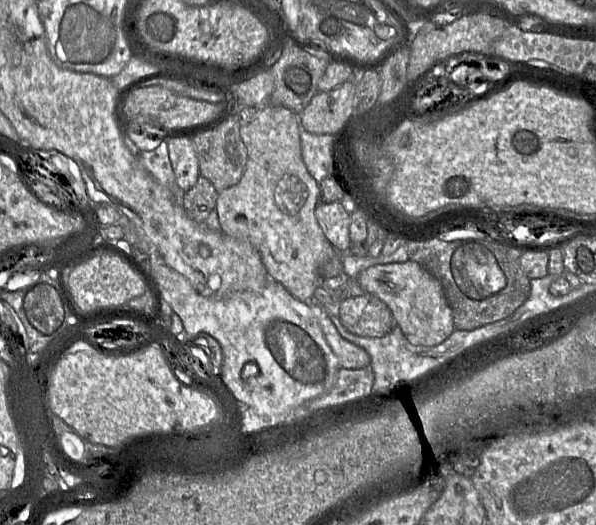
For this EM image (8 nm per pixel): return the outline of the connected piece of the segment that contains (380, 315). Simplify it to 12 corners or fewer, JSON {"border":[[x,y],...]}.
{"border":[[370,293],[342,301],[338,317],[360,337],[395,327],[389,307]]}

